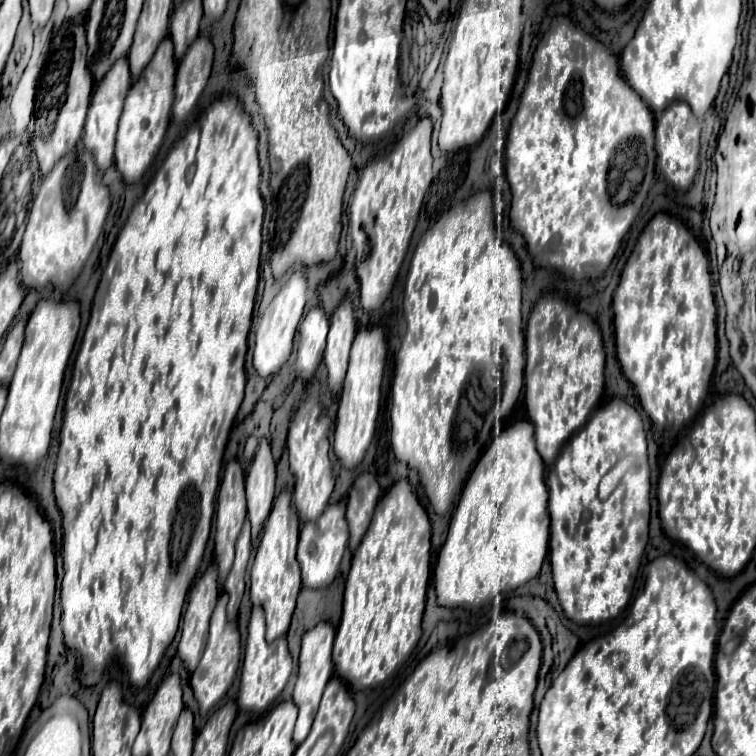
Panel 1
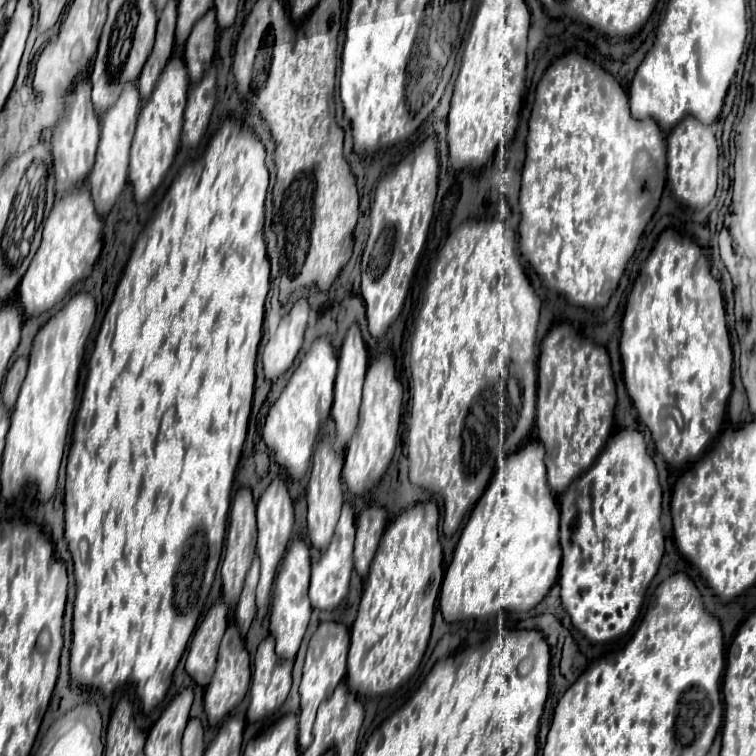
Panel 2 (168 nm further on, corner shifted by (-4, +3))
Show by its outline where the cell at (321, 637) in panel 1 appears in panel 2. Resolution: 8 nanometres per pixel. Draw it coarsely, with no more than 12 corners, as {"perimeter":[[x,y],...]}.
{"perimeter":[[321,623],[309,641],[299,747],[313,741],[319,705],[347,671],[349,629]]}

